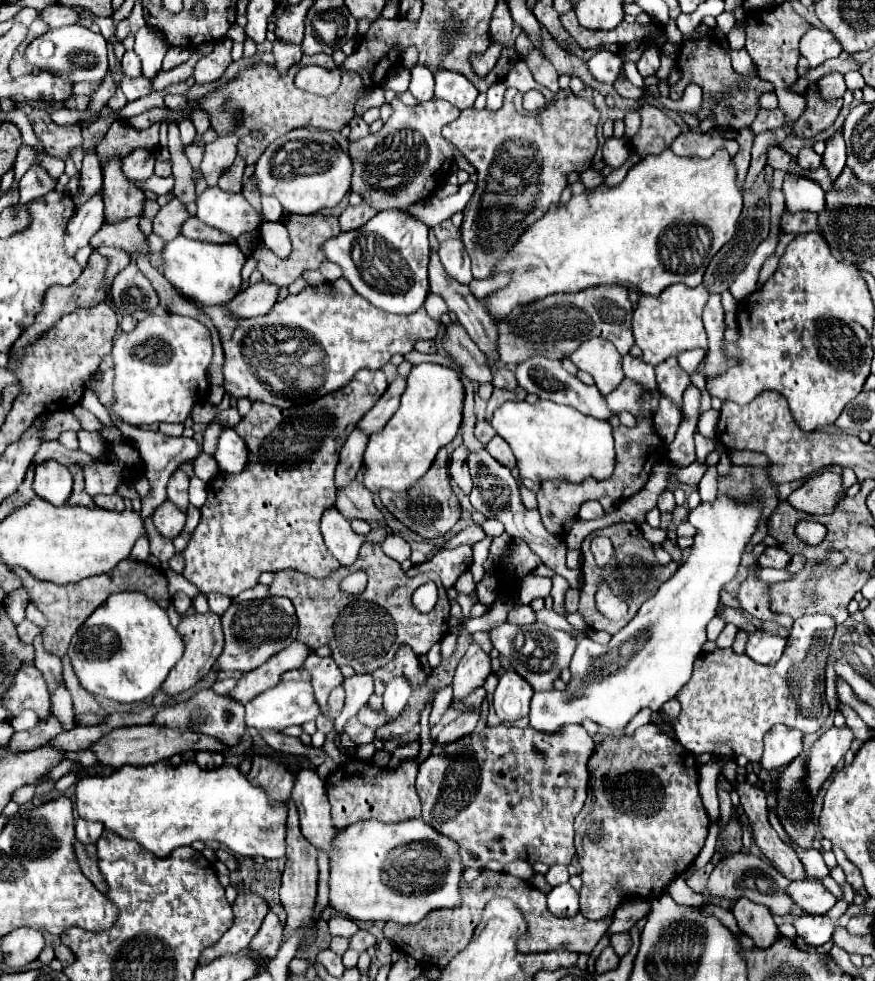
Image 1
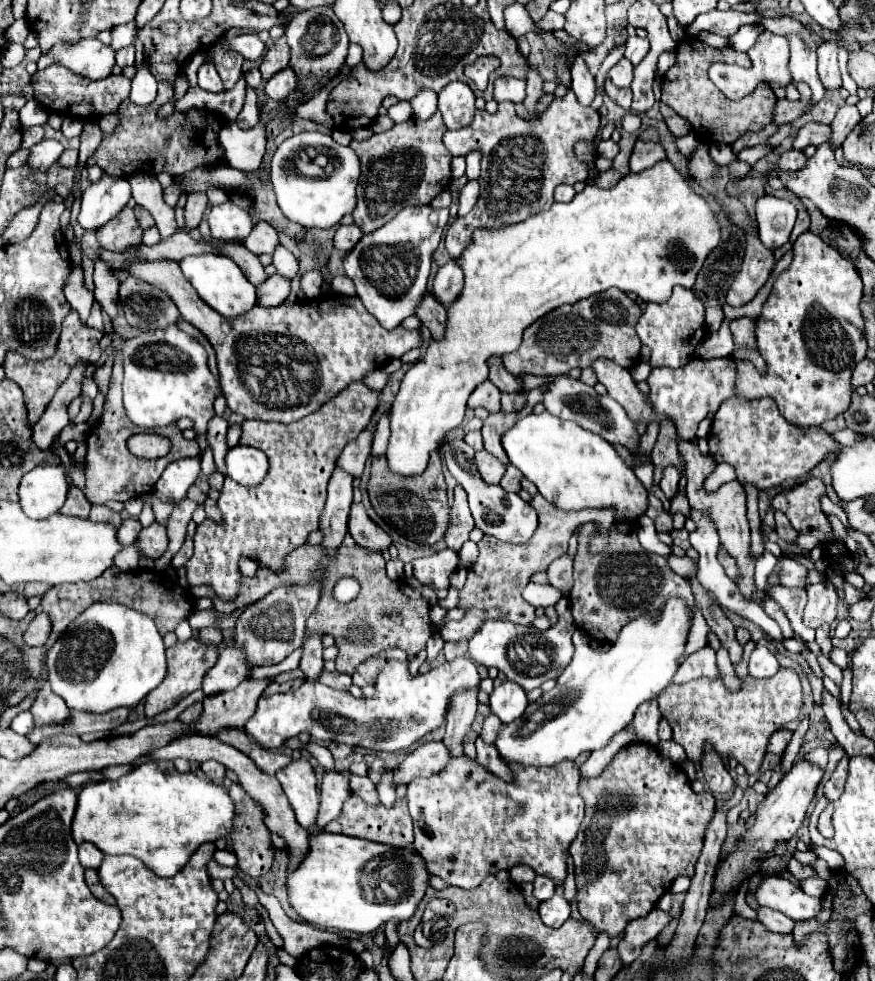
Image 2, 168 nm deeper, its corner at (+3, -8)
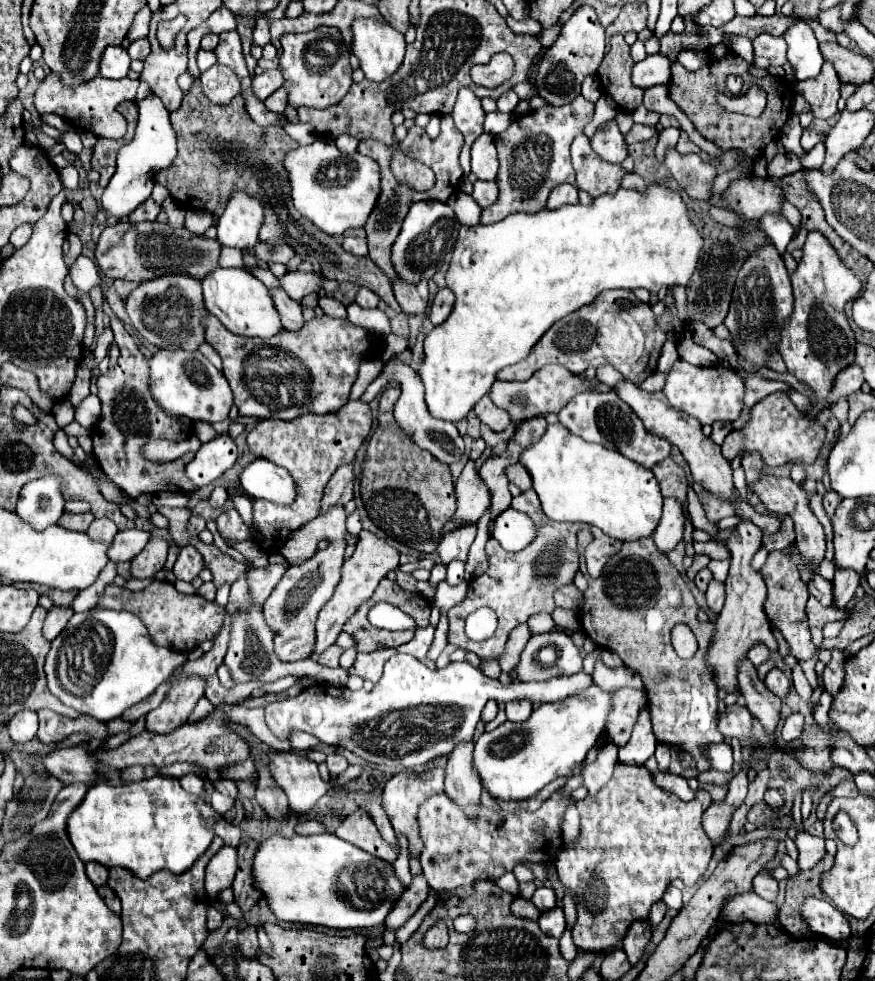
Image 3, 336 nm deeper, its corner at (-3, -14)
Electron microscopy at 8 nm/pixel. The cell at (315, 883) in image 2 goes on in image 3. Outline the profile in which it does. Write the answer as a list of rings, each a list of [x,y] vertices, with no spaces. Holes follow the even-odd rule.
[[[332,833],[314,837],[272,835],[266,841],[260,841],[252,861],[252,881],[262,891],[278,921],[324,925],[334,929],[366,929],[384,923],[388,911],[392,909],[394,901],[400,899],[402,893],[402,885],[394,877],[390,863],[384,863],[374,855],[368,855],[366,851],[360,851],[352,843],[338,839]]]

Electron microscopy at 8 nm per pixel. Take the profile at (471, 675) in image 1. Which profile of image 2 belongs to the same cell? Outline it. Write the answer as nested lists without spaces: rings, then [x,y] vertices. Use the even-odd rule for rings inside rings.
[[[478,687],[456,693],[450,701],[450,709],[446,715],[444,741],[446,741],[446,745],[450,745],[452,757],[462,753],[462,737],[464,737],[466,729],[472,725],[474,715],[476,715],[476,705],[478,705],[476,693],[478,693]]]

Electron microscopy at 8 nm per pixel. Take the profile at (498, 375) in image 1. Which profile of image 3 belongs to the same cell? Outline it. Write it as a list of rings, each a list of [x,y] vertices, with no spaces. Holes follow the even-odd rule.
[[[544,417],[528,419],[528,421],[520,423],[520,427],[516,429],[514,441],[516,441],[522,449],[526,449],[526,447],[530,447],[532,443],[536,443],[536,441],[544,435],[546,427],[548,427],[548,423],[546,423],[546,419],[544,419]]]

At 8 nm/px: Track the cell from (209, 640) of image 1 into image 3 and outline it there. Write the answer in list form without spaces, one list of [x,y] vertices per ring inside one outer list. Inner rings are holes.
[[[188,677],[180,679],[166,695],[164,703],[146,715],[146,731],[150,733],[172,733],[188,721],[188,715],[196,703],[204,697],[204,679]]]

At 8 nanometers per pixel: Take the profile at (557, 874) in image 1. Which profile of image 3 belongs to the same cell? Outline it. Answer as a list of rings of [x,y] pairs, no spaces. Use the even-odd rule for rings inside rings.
[[[538,887],[532,895],[532,903],[536,905],[538,911],[548,911],[552,907],[556,907],[556,895],[554,889],[550,887]]]

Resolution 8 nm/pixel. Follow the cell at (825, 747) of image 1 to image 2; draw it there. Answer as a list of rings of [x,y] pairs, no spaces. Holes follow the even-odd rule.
[[[798,761],[792,767],[792,771],[776,785],[776,789],[766,795],[766,799],[758,805],[756,823],[738,841],[736,851],[730,853],[724,861],[720,861],[718,873],[716,873],[716,879],[714,879],[714,897],[712,897],[710,905],[722,901],[724,895],[728,891],[732,891],[734,887],[738,887],[738,883],[744,877],[752,875],[758,869],[758,865],[754,865],[754,863],[770,857],[774,853],[774,847],[780,841],[790,841],[796,835],[798,827],[802,825],[802,821],[806,817],[806,809],[808,809],[810,801],[814,799],[814,793],[818,789],[818,783],[822,781],[822,777],[824,777],[824,769],[820,769],[820,767],[816,767],[808,761]]]

